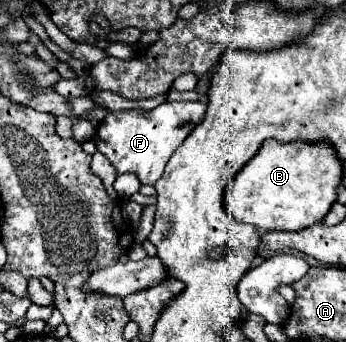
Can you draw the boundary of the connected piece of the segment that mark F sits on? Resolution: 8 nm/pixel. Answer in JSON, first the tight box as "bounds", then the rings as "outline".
{"bounds":[94,101,206,185],"outline":[[[180,101],[162,103],[152,111],[116,111],[108,113],[98,127],[94,137],[96,149],[108,157],[118,173],[132,171],[144,185],[154,185],[180,143],[190,135],[190,131],[202,121],[206,103],[202,101]]]}

